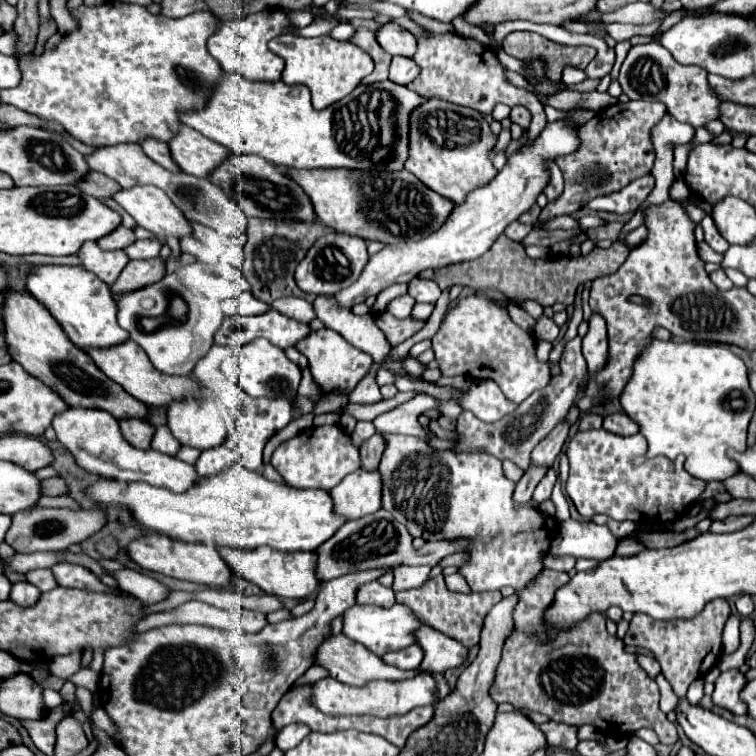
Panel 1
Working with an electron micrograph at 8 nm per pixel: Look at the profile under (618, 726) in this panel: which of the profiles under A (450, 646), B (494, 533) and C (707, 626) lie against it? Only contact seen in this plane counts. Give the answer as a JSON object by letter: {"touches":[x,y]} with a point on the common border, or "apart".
{"A":"apart","B":{"touches":[531,580]},"C":{"touches":[627,647]}}

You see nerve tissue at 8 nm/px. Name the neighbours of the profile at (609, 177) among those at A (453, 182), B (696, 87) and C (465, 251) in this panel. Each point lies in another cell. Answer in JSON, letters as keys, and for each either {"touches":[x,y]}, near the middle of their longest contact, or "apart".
{"A":"apart","B":{"touches":[652,101]},"C":{"touches":[573,150]}}

